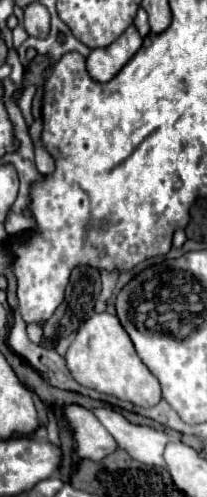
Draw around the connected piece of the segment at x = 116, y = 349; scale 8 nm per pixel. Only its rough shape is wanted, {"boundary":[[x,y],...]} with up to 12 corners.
{"boundary":[[91,315],[65,355],[83,387],[157,405],[161,387],[117,315]]}

